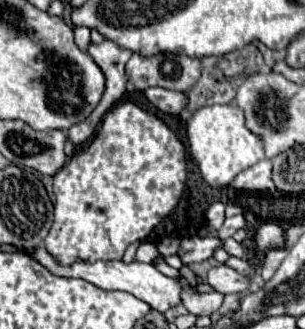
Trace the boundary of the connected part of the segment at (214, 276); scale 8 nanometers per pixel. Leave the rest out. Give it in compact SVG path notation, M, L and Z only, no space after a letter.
M220 264L216 268L210 268L208 272L208 284L222 292L222 294L230 294L230 292L244 292L248 288L248 278L244 278L242 274L238 274L236 270L232 270L226 264Z

